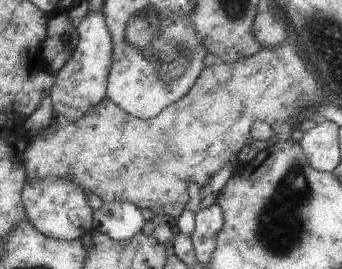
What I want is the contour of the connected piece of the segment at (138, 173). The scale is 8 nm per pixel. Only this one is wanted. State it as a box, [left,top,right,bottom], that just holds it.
[22,40,322,218]

